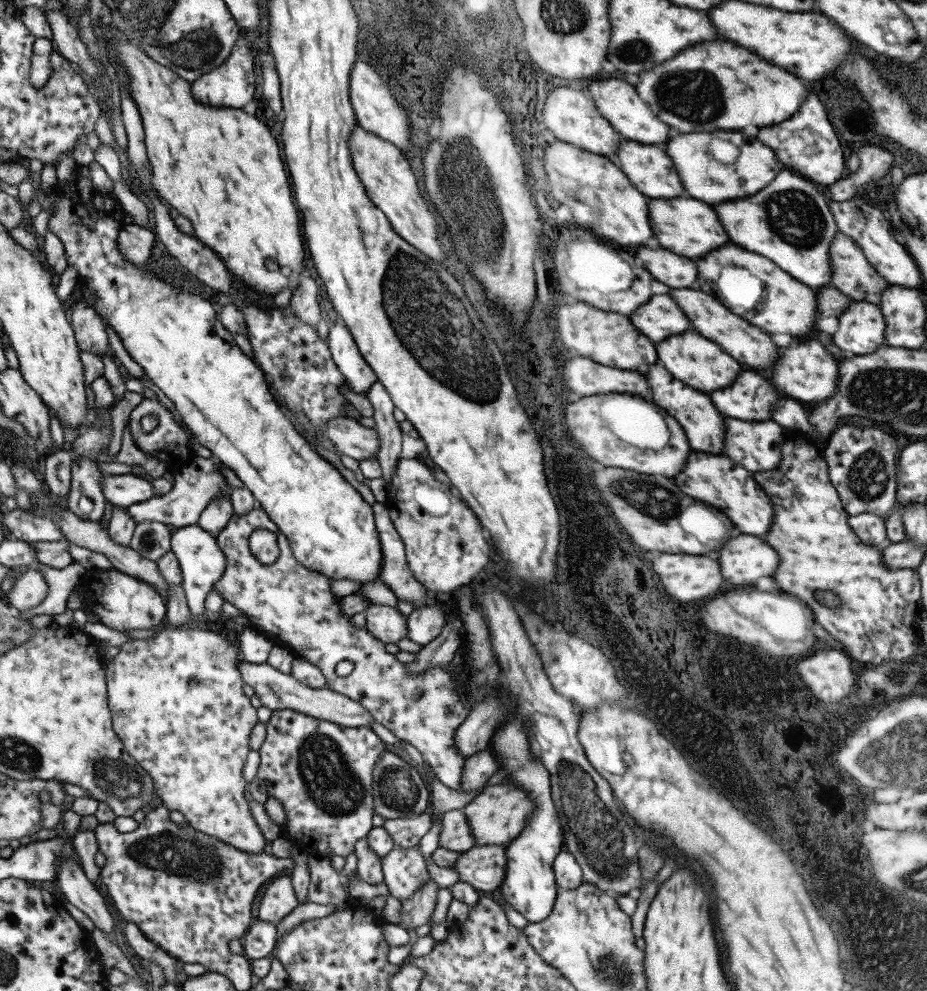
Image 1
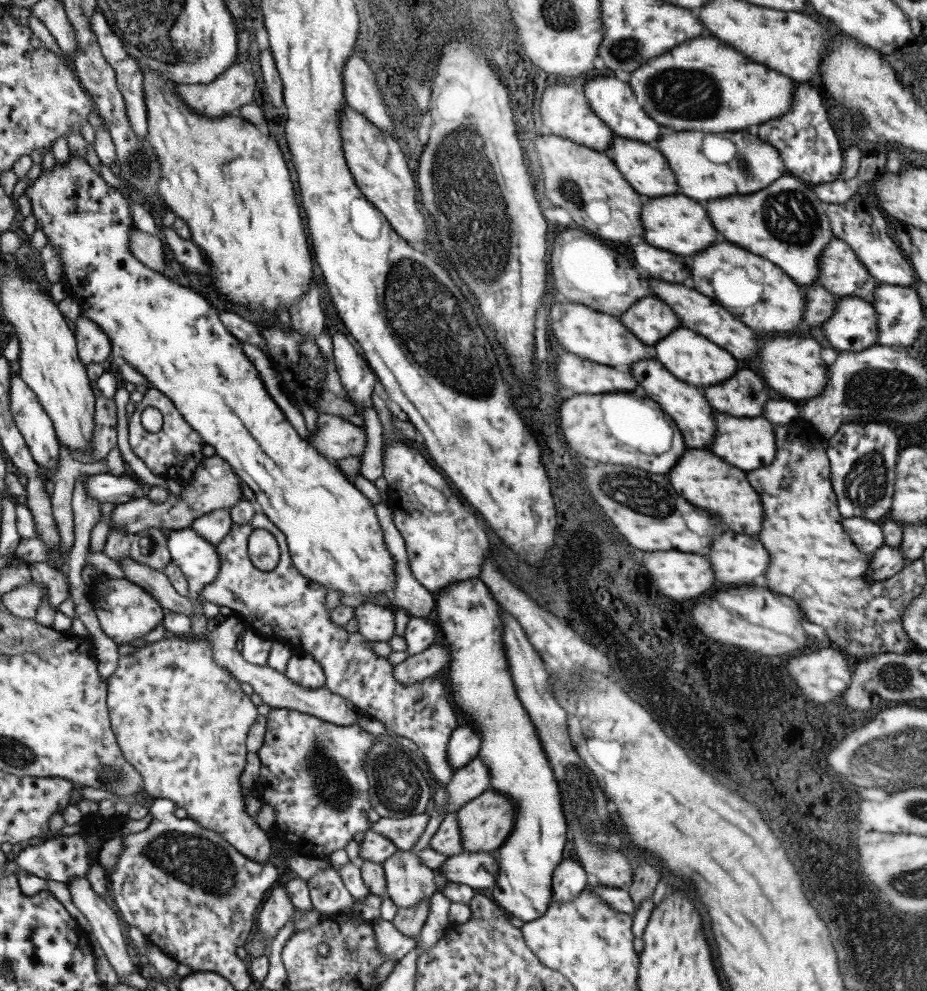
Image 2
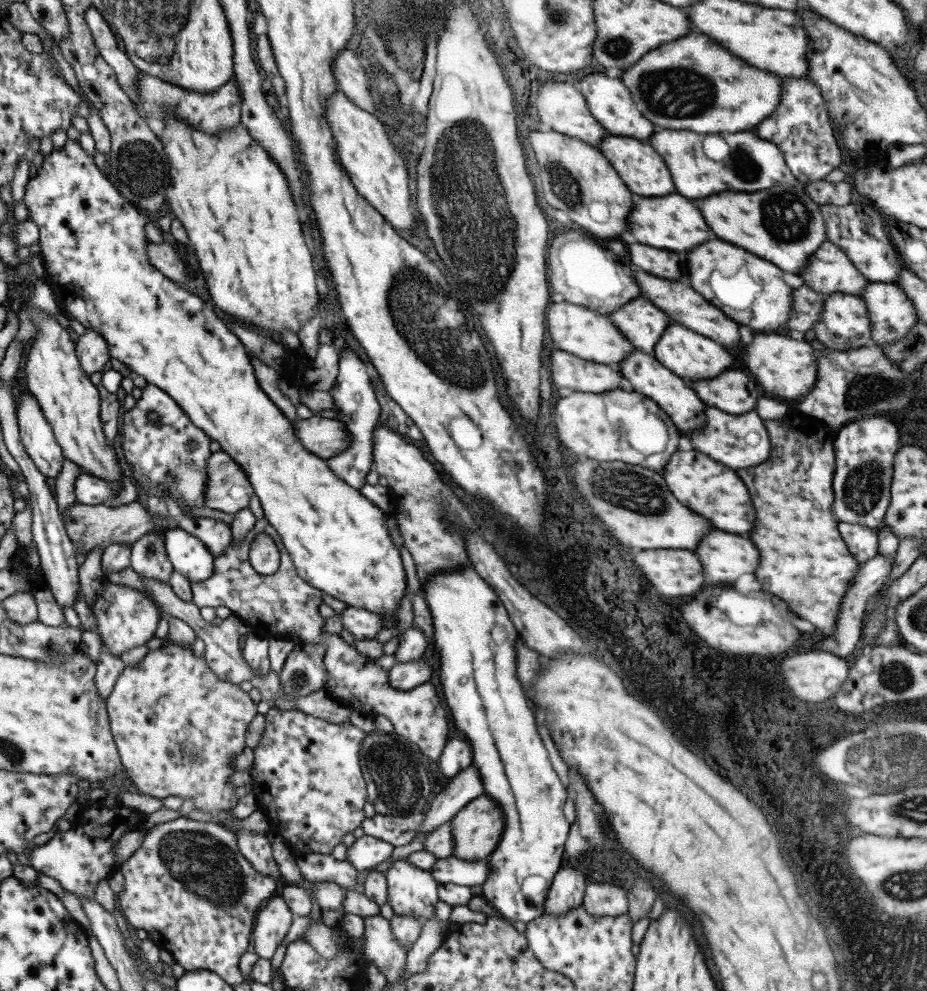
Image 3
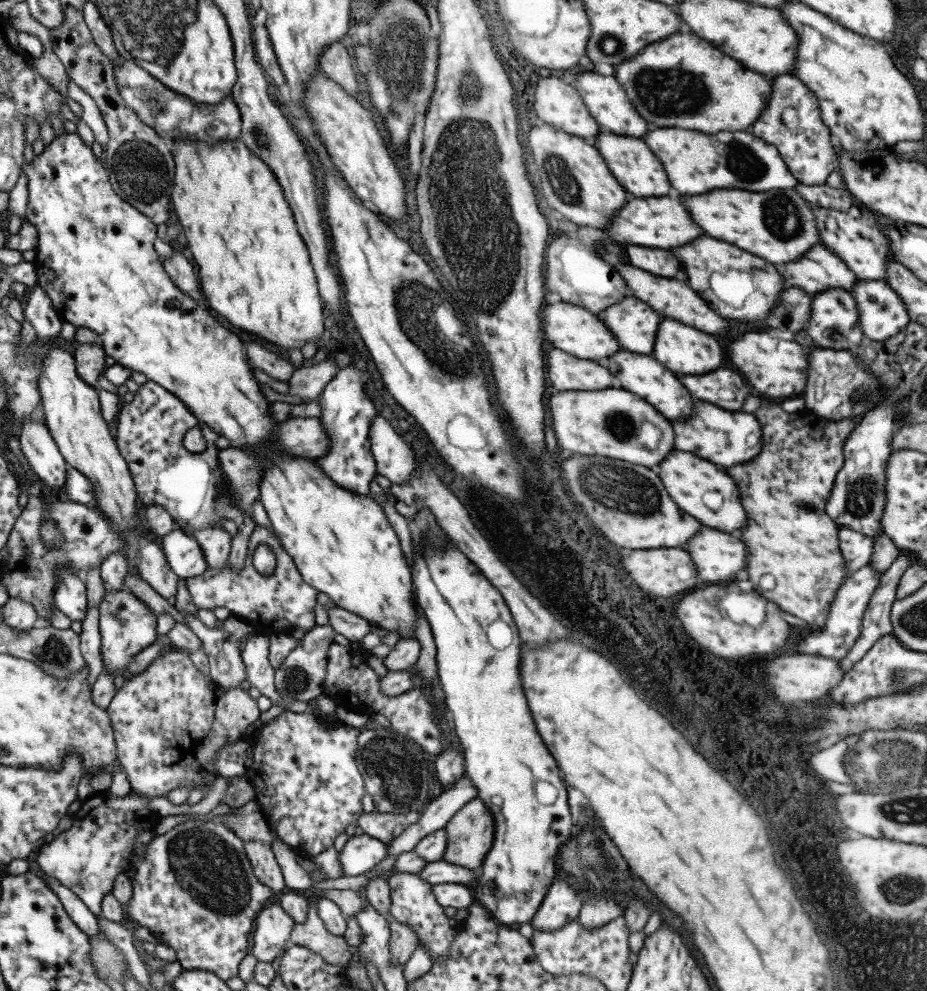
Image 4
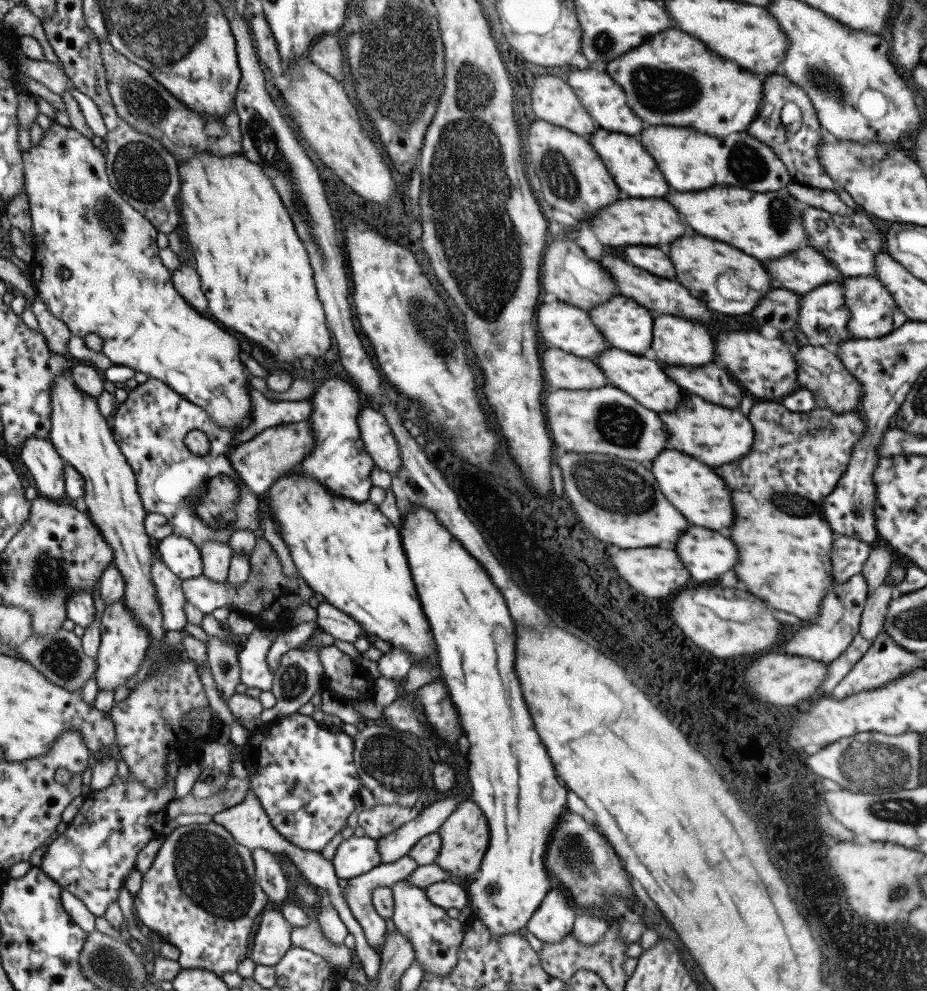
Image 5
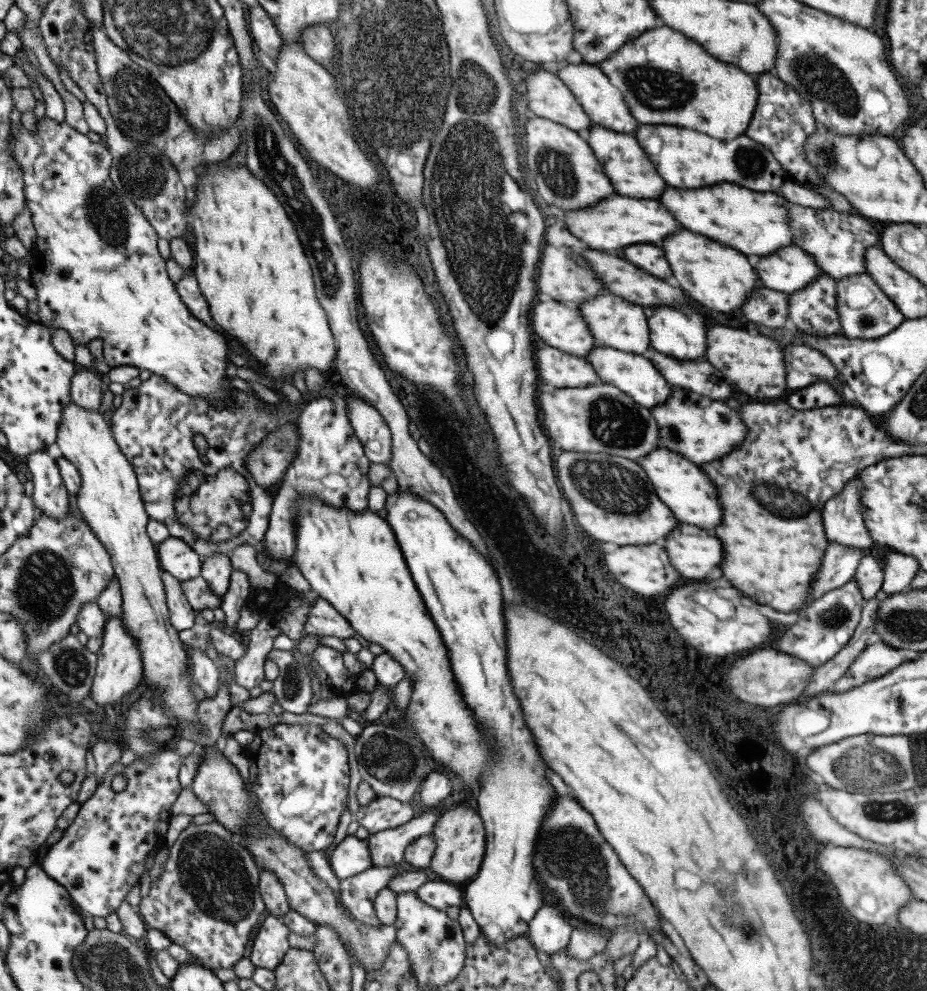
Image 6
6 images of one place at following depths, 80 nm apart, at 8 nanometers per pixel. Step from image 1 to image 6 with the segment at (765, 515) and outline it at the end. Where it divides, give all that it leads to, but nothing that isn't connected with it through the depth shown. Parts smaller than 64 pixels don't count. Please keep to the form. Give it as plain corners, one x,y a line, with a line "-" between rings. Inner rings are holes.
663,447
652,450
648,455
639,458
637,463
651,480
657,498
661,498
661,502
673,512
679,522
701,528
713,528
715,524
719,524
721,508
715,496
715,488
701,472
699,465

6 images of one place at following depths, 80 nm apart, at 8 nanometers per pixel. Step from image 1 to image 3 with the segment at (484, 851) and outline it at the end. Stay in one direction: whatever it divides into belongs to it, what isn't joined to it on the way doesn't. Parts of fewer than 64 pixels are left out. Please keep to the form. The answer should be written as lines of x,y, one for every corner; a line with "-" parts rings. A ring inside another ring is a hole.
451,855
444,859
435,859
428,871
440,884
450,883
470,887
481,884
487,878
488,862
483,858
461,860

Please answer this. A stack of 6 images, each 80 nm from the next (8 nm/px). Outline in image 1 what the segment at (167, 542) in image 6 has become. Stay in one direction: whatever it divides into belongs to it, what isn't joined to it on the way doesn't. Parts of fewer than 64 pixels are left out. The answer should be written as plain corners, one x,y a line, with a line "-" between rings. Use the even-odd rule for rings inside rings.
191,524
183,526
170,534
170,551
177,559
181,574
182,574
182,591
186,598
186,604
190,612
190,627
205,628
207,623
203,620
204,601
207,593
212,589
213,583
224,571
225,557
220,551
215,537
211,536
205,529

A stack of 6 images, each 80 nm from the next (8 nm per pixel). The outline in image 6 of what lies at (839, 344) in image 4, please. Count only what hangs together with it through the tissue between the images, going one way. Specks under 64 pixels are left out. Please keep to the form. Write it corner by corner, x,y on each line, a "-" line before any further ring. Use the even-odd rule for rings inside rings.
817,276
808,285
787,294
789,323
807,335
841,335
835,285
829,276

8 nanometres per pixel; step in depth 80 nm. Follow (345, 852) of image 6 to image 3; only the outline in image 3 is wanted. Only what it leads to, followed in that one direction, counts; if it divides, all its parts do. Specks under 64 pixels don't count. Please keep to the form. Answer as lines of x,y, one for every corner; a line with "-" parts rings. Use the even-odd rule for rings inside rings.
364,834
346,848
345,861
361,873
387,860
393,847
392,844

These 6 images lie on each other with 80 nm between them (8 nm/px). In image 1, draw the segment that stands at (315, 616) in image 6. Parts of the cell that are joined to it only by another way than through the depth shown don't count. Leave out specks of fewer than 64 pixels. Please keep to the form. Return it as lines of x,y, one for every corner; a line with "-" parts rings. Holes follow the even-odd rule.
393,602
385,606
371,604
365,610
365,631
383,644
407,638
407,617
401,616

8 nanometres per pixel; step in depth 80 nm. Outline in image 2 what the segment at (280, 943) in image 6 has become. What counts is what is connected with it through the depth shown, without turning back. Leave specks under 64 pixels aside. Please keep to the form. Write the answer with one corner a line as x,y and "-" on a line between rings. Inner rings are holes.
285,886
274,887
265,896
261,902
261,910
257,912
258,926
254,927
264,934
263,956
269,956
271,940
283,928
293,911
293,905
285,893

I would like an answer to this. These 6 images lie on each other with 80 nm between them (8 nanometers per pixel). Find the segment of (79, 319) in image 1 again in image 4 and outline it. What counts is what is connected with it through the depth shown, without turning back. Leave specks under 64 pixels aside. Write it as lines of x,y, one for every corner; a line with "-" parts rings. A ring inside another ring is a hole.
99,339
96,343
77,343
74,354
76,355
77,373
79,373
80,379
85,384
98,389
97,378
106,368
103,365
106,354
103,352

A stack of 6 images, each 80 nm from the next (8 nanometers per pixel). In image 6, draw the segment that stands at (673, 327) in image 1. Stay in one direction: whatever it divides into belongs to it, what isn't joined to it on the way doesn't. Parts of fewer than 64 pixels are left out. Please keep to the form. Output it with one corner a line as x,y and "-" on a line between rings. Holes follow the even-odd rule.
609,292
585,299
576,306
582,318
585,318
585,324
596,344
603,344
603,346
609,346
609,348
615,348
621,352
625,350
625,352
636,355
643,354
649,347
649,329
643,313
643,306

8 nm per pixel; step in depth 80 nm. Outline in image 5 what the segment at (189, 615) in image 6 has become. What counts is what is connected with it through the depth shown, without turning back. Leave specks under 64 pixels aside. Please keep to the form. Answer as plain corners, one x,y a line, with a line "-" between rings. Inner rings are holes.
152,551
150,568
153,586
155,587
161,610
161,625
166,631
184,631
186,618
183,614
185,599
180,587
181,579
173,574

